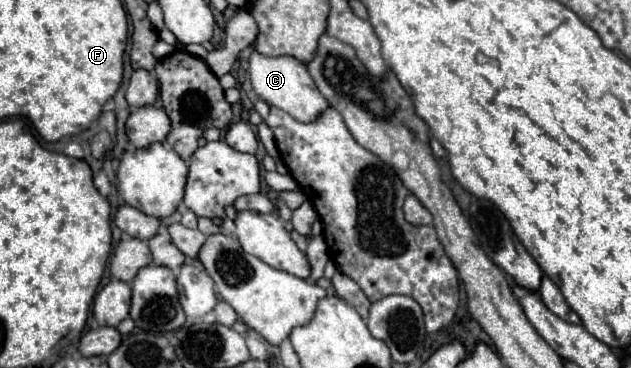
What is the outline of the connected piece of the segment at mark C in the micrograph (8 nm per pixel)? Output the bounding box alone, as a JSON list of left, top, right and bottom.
[249,52,329,122]

